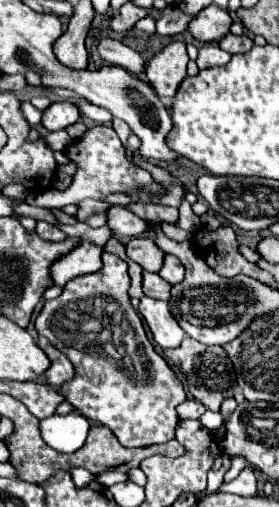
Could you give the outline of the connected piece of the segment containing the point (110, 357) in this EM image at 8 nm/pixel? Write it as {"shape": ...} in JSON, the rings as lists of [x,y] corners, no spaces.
{"shape":[[[104,251],[102,269],[90,275],[74,277],[64,287],[60,297],[44,303],[34,323],[38,335],[46,337],[76,367],[76,377],[62,385],[64,399],[86,419],[112,429],[120,443],[126,443],[126,435],[130,435],[128,441],[154,441],[154,435],[174,435],[178,425],[176,405],[186,401],[186,393],[180,379],[148,341],[142,321],[130,305],[128,287],[128,265],[118,255]]]}

